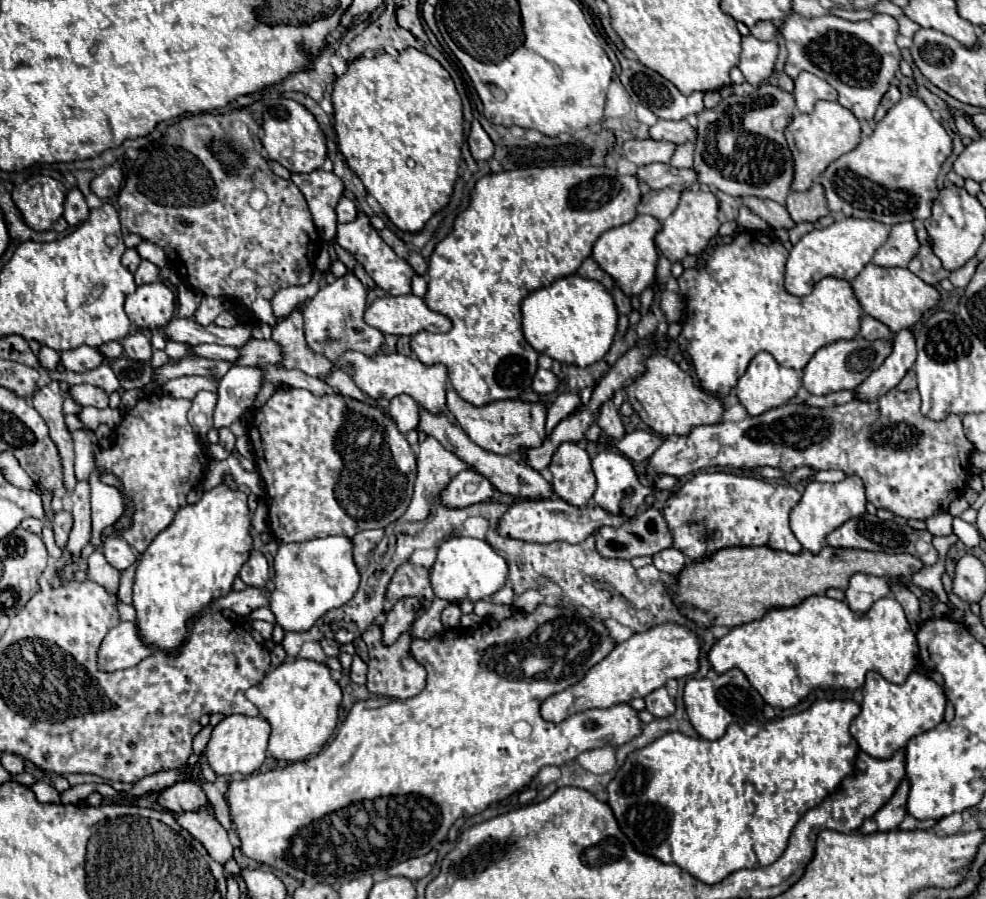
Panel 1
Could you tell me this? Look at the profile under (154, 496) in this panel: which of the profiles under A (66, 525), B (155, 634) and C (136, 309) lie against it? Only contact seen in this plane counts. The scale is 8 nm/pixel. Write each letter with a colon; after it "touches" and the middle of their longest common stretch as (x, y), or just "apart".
A: apart
B: touches (164, 528)
C: apart

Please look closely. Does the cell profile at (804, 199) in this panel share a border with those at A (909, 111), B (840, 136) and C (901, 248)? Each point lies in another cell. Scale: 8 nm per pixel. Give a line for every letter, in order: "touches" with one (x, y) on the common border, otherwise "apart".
A: touches (825, 196)
B: touches (806, 189)
C: apart

